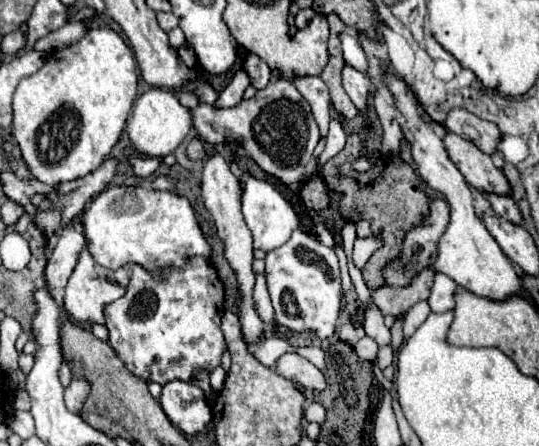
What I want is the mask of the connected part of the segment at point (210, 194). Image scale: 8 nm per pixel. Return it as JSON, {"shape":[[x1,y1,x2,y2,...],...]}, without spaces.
{"shape":[[213,154,205,160,203,170,201,170,201,196,203,196,203,204,205,208,211,212,215,226,217,226,217,234,221,232,221,244,225,250,225,258,231,264,231,268,237,274,237,280,241,284,241,292,243,298,239,300,239,308,241,308,241,326,243,326,243,336,247,342,257,342,263,338,263,330,265,324,261,322,261,318,257,316,257,310,253,308,253,284,255,284,255,274,251,270,251,262,253,262,253,238,249,228,245,226,243,214,241,214,241,188,239,188,239,180,233,176,233,172,229,170,229,164,225,162,225,158,221,154]]}

